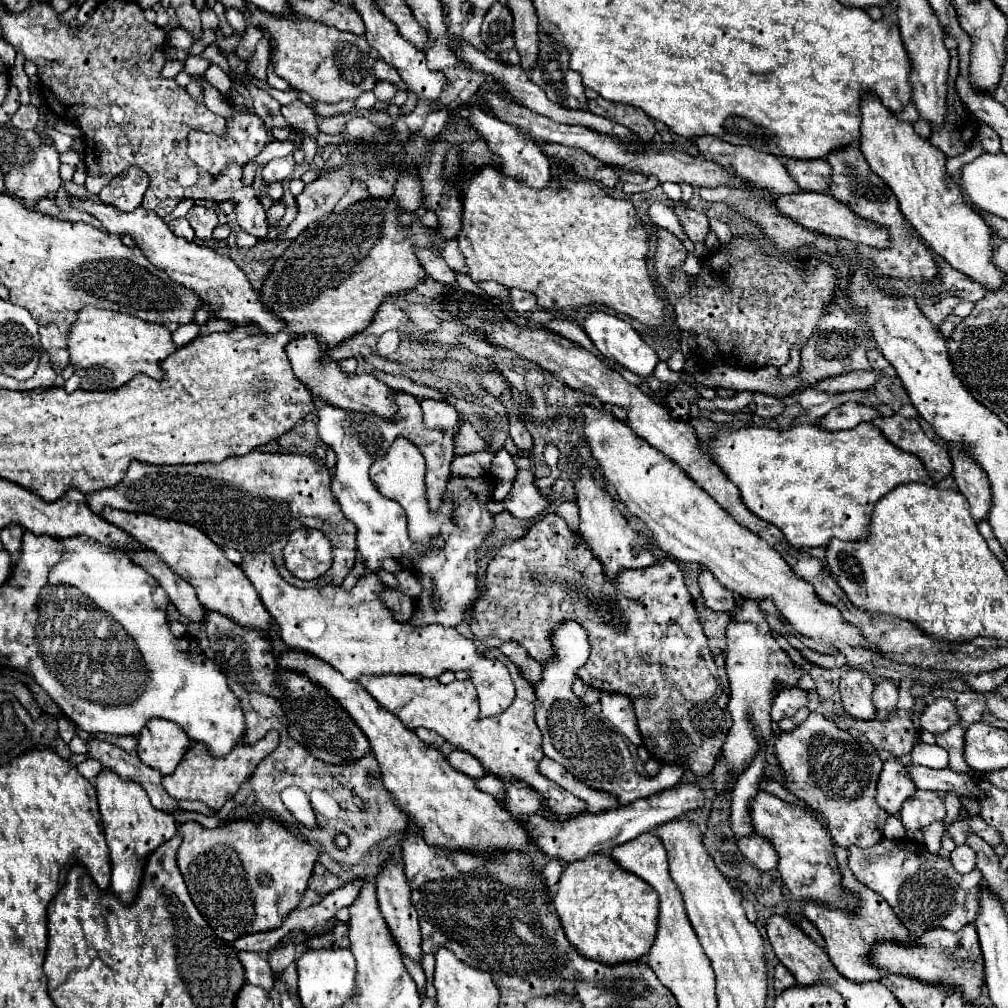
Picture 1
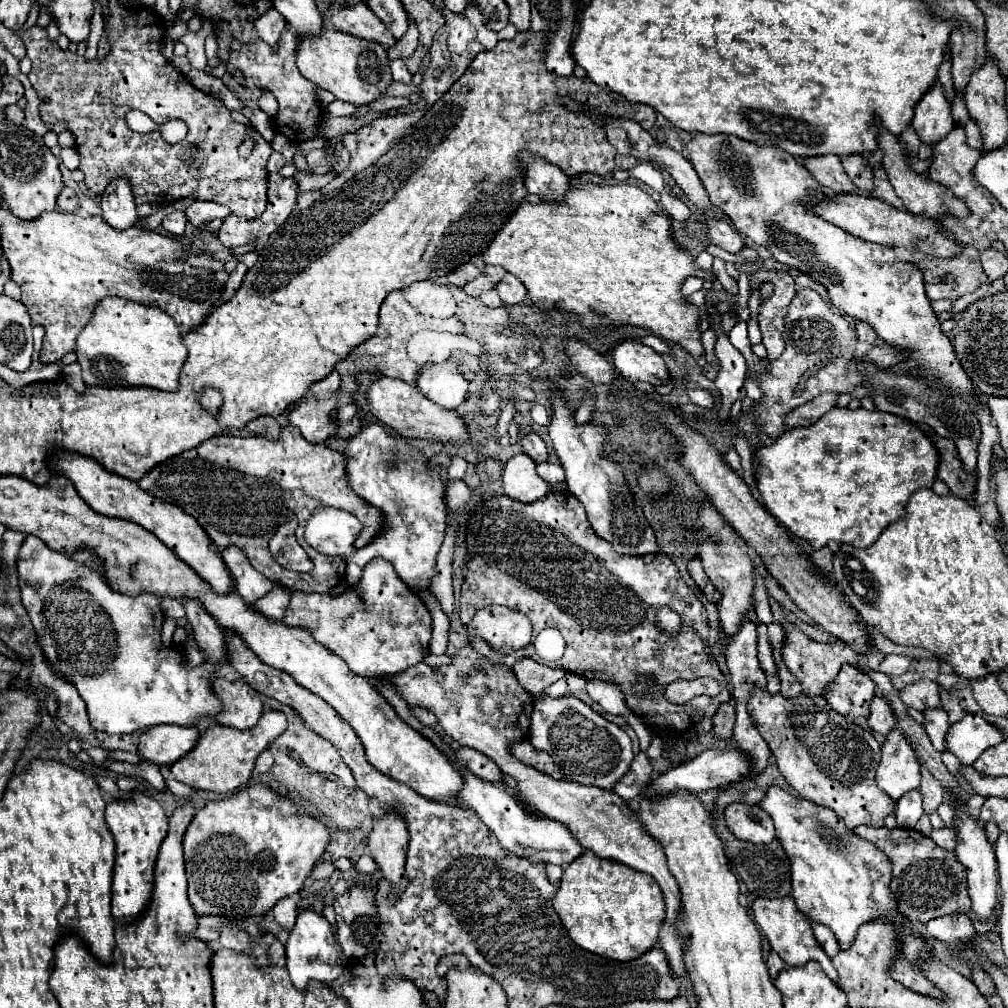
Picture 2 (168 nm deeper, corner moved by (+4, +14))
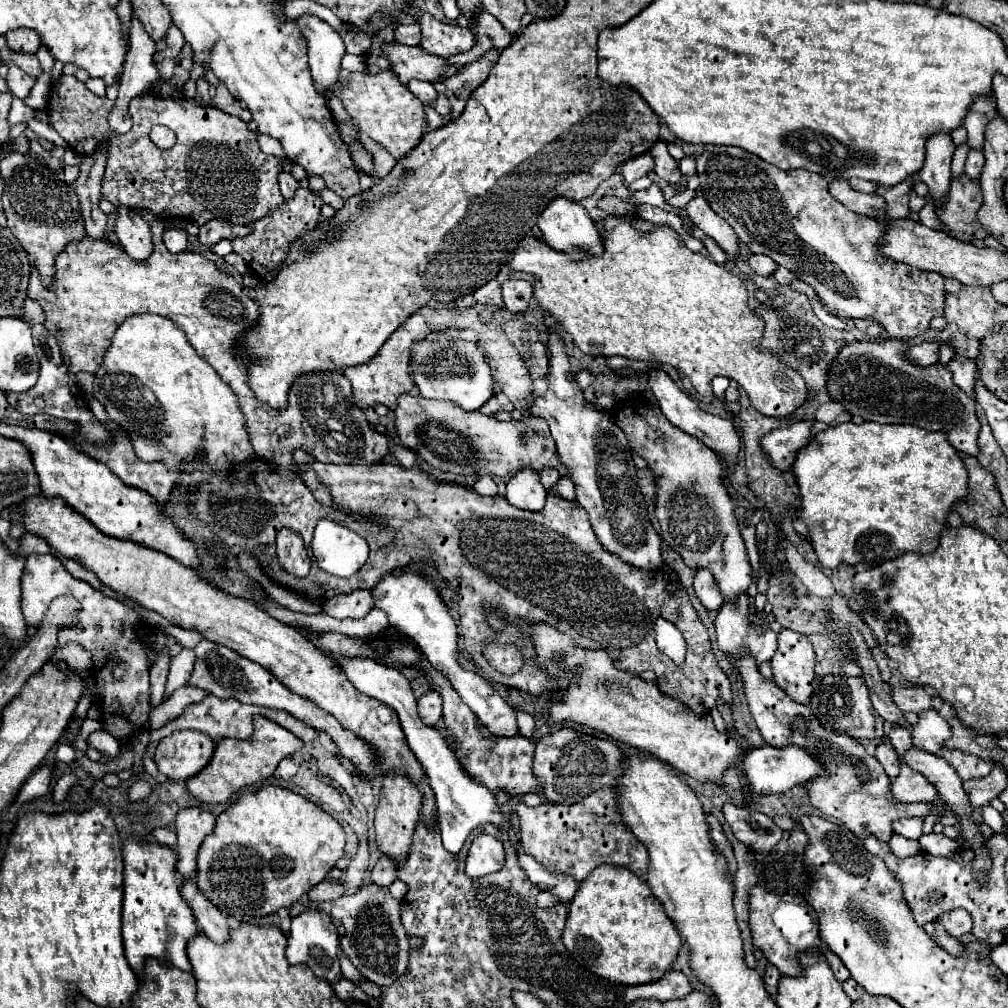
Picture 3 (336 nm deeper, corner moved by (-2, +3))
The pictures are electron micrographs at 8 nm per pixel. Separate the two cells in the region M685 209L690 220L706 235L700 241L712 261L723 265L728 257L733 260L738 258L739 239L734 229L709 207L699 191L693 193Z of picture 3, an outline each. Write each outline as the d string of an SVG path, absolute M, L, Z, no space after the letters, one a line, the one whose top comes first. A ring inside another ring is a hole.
M699 191L693 193L693 198L685 209L695 226L706 236L713 238L723 252L727 253L727 257L733 260L738 258L739 239L734 233L734 229L709 207L708 202Z
M705 236L700 241L702 241L704 244L706 254L711 258L712 261L721 265L727 261L727 253L723 252L722 248L719 247L719 244L717 244L713 238Z

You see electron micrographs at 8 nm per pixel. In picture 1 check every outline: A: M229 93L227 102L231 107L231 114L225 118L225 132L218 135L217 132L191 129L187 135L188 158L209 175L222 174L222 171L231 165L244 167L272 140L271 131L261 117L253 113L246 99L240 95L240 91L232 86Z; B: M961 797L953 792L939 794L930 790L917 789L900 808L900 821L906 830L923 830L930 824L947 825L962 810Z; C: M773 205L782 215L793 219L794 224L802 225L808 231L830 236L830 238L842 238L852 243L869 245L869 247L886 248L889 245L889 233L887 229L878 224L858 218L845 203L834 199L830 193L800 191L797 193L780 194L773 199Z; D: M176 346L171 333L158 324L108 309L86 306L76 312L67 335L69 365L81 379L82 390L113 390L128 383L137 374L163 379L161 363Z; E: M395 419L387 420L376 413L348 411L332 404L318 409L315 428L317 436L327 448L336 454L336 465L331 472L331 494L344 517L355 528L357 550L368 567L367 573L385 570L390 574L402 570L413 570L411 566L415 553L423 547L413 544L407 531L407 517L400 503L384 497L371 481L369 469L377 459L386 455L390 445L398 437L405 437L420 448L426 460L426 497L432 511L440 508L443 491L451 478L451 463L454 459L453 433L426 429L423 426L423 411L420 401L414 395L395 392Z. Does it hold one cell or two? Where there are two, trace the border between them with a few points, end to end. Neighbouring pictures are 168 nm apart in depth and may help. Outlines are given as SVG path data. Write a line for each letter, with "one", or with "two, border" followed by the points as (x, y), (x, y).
A: one
B: two, border (942, 795), (945, 806), (945, 817), (942, 822)
C: one
D: one
E: one

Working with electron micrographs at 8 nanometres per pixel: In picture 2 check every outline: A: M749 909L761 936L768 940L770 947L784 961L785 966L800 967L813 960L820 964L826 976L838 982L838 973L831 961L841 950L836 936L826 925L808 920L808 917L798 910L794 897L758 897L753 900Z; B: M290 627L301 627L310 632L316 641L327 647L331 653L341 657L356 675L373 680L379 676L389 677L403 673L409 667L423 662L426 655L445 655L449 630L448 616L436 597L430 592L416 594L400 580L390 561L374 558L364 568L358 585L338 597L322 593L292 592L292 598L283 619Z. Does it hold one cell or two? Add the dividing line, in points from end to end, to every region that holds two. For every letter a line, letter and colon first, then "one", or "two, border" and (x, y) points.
A: two, border (811, 922), (810, 926), (815, 940), (820, 945), (822, 951), (831, 959)
B: two, border (419, 594), (419, 598), (431, 616), (429, 652)

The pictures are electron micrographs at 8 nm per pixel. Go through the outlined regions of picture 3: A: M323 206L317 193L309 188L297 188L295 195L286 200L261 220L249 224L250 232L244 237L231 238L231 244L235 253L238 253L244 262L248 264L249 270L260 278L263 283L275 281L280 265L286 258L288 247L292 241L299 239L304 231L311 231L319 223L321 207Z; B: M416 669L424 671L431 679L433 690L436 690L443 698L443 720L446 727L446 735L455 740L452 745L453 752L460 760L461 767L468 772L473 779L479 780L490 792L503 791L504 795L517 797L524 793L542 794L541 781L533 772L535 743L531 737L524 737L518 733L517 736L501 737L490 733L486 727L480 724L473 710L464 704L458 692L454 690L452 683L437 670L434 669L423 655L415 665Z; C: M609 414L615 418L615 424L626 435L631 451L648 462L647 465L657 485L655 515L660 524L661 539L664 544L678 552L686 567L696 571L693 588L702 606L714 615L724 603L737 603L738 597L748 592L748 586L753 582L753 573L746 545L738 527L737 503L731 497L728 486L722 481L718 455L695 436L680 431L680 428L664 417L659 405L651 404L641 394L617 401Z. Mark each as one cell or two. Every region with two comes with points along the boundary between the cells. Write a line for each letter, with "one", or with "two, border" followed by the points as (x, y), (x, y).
A: one
B: one
C: two, border (696, 571), (699, 568), (705, 568), (711, 574), (725, 602)

